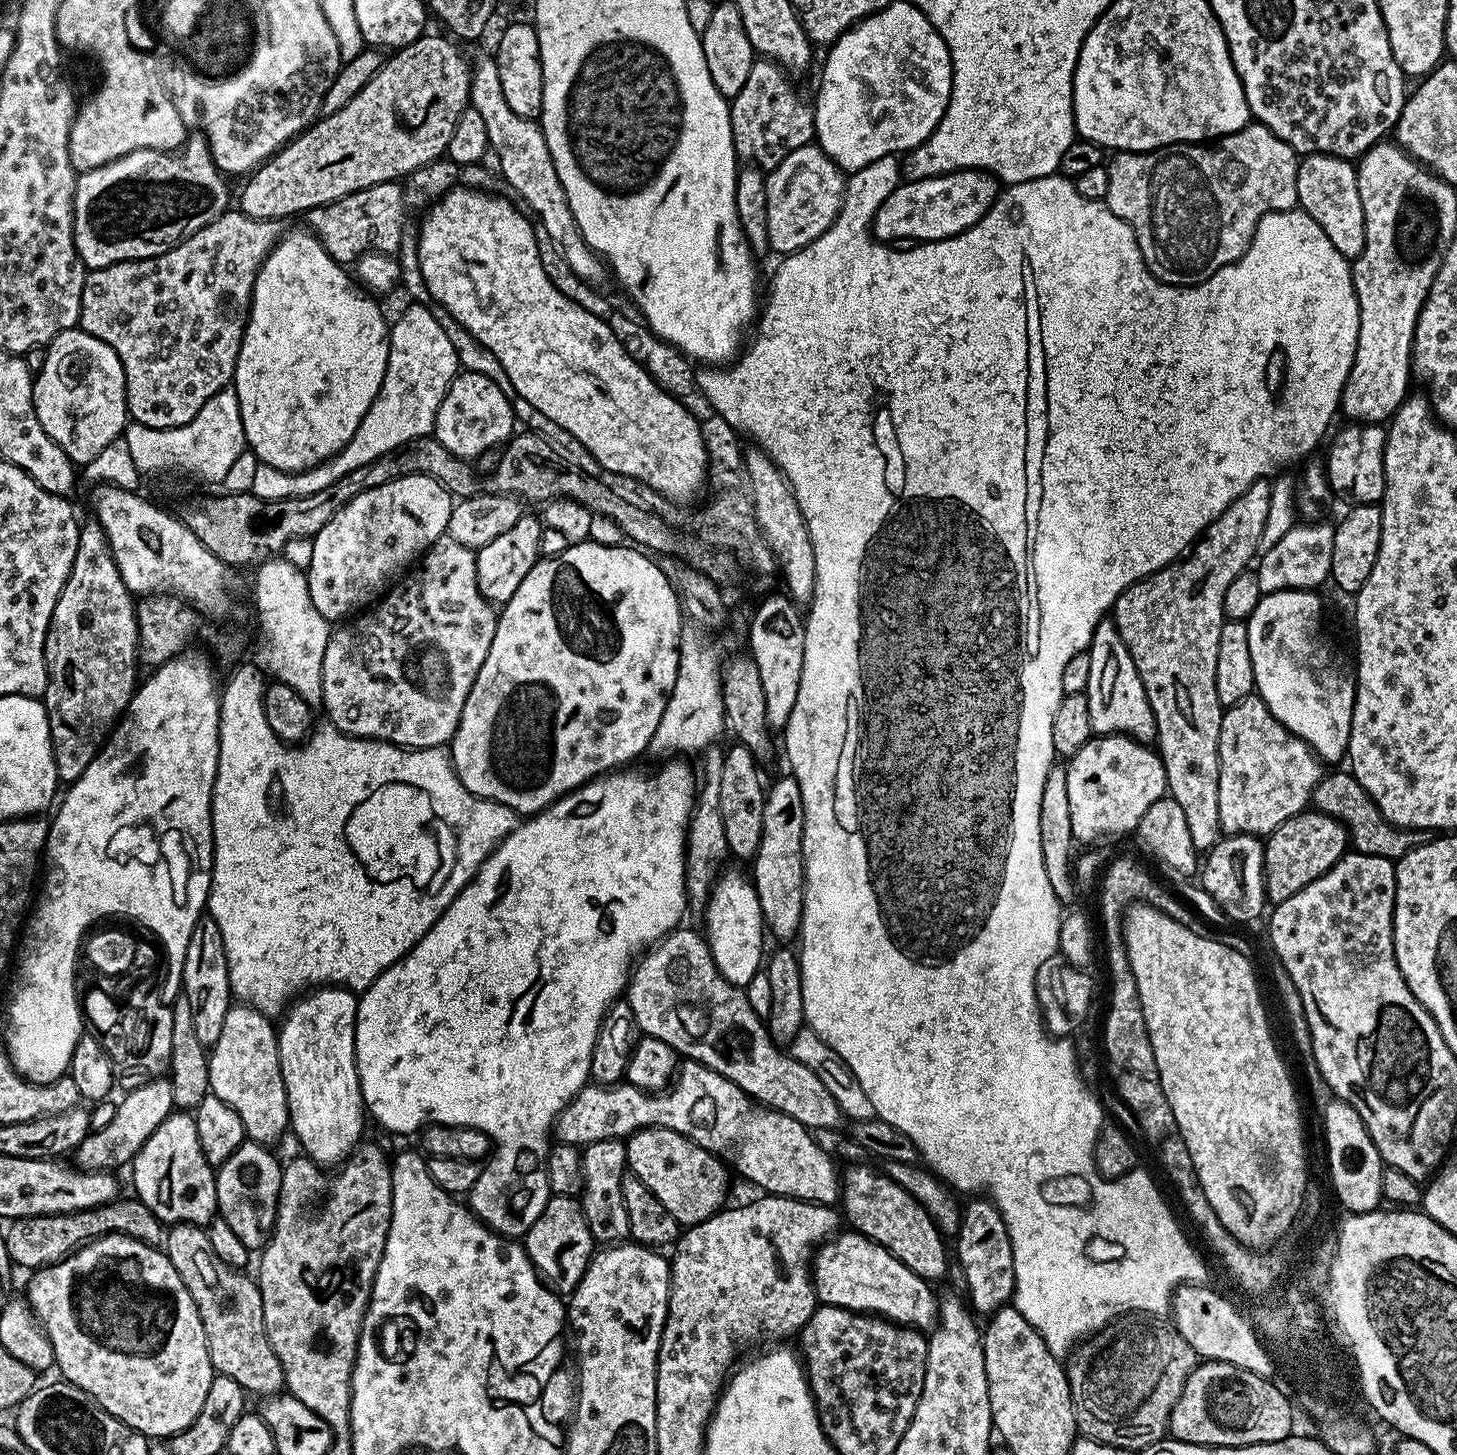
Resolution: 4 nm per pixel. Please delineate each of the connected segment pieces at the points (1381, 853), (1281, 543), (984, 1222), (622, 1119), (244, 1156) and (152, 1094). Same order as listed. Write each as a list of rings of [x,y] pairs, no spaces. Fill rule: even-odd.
[[[1351,771],[1332,772],[1325,775],[1316,783],[1312,791],[1311,803],[1315,811],[1324,812],[1327,816],[1333,816],[1344,825],[1351,847],[1362,854],[1370,854],[1378,858],[1386,858],[1393,862],[1411,852],[1414,848],[1420,848],[1434,839],[1433,833],[1428,830],[1409,830],[1397,828],[1380,813],[1380,808],[1368,796],[1368,792],[1356,781]]]
[[[1300,522],[1293,526],[1274,546],[1270,546],[1259,557],[1254,571],[1258,578],[1261,593],[1281,592],[1291,588],[1319,589],[1323,580],[1332,574],[1335,527],[1325,522]],[[1264,556],[1264,557],[1263,557]]]
[[[972,1198],[967,1205],[962,1208],[958,1237],[960,1241],[956,1244],[956,1252],[960,1255],[960,1268],[964,1271],[964,1280],[968,1283],[968,1296],[972,1299],[971,1307],[977,1313],[985,1312],[991,1314],[997,1312],[999,1308],[1005,1307],[1013,1299],[1012,1283],[1017,1283],[1017,1276],[1012,1272],[1012,1243],[1008,1237],[1008,1231],[1004,1225],[1004,1220],[1000,1216],[1000,1211],[988,1198]]]
[[[587,1084],[559,1113],[554,1125],[554,1136],[566,1143],[583,1146],[602,1138],[625,1139],[641,1128],[656,1127],[656,1108],[644,1106],[646,1092],[629,1084]]]
[[[245,1142],[226,1158],[224,1164],[219,1165],[216,1172],[216,1206],[219,1219],[224,1220],[238,1238],[249,1250],[263,1249],[268,1243],[268,1237],[271,1236],[273,1228],[276,1227],[276,1205],[280,1202],[280,1173],[282,1171],[281,1161],[276,1161],[271,1156],[269,1149],[263,1144],[255,1142]]]
[[[148,1078],[137,1083],[133,1092],[128,1092],[120,1100],[116,1113],[101,1126],[92,1130],[88,1136],[74,1149],[79,1167],[85,1170],[117,1170],[131,1165],[132,1159],[142,1150],[146,1138],[162,1126],[164,1119],[172,1115],[172,1082],[168,1078]]]

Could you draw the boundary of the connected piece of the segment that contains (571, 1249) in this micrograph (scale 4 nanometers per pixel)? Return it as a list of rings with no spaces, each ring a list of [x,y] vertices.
[[[553,1195],[526,1233],[528,1256],[536,1268],[545,1277],[557,1276],[558,1279],[565,1280],[568,1286],[575,1286],[583,1278],[588,1261],[593,1257],[592,1243],[594,1237],[584,1217],[581,1201],[572,1196]]]

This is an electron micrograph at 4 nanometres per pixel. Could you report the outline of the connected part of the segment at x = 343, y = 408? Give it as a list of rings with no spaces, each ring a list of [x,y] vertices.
[[[311,231],[288,232],[281,235],[280,241],[272,247],[272,252],[264,260],[260,273],[256,276],[252,291],[252,307],[248,310],[248,325],[242,334],[242,346],[236,359],[236,375],[234,387],[238,396],[238,406],[241,407],[242,426],[245,428],[247,447],[251,449],[261,464],[269,464],[283,472],[305,472],[308,468],[318,466],[331,456],[337,456],[344,449],[346,442],[354,438],[354,430],[366,418],[366,410],[374,402],[378,390],[386,374],[388,361],[388,333],[390,331],[389,317],[384,317],[380,304],[371,291],[365,290],[351,275],[347,276],[345,269],[322,247]]]

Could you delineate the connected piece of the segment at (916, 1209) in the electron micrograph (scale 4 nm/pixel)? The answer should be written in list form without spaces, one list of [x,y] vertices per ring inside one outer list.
[[[860,1166],[849,1167],[852,1169],[842,1176],[842,1212],[847,1223],[849,1220],[855,1231],[887,1248],[923,1280],[936,1282],[948,1268],[948,1256],[944,1253],[945,1237],[936,1221],[901,1184],[894,1183],[883,1171],[856,1167]]]

